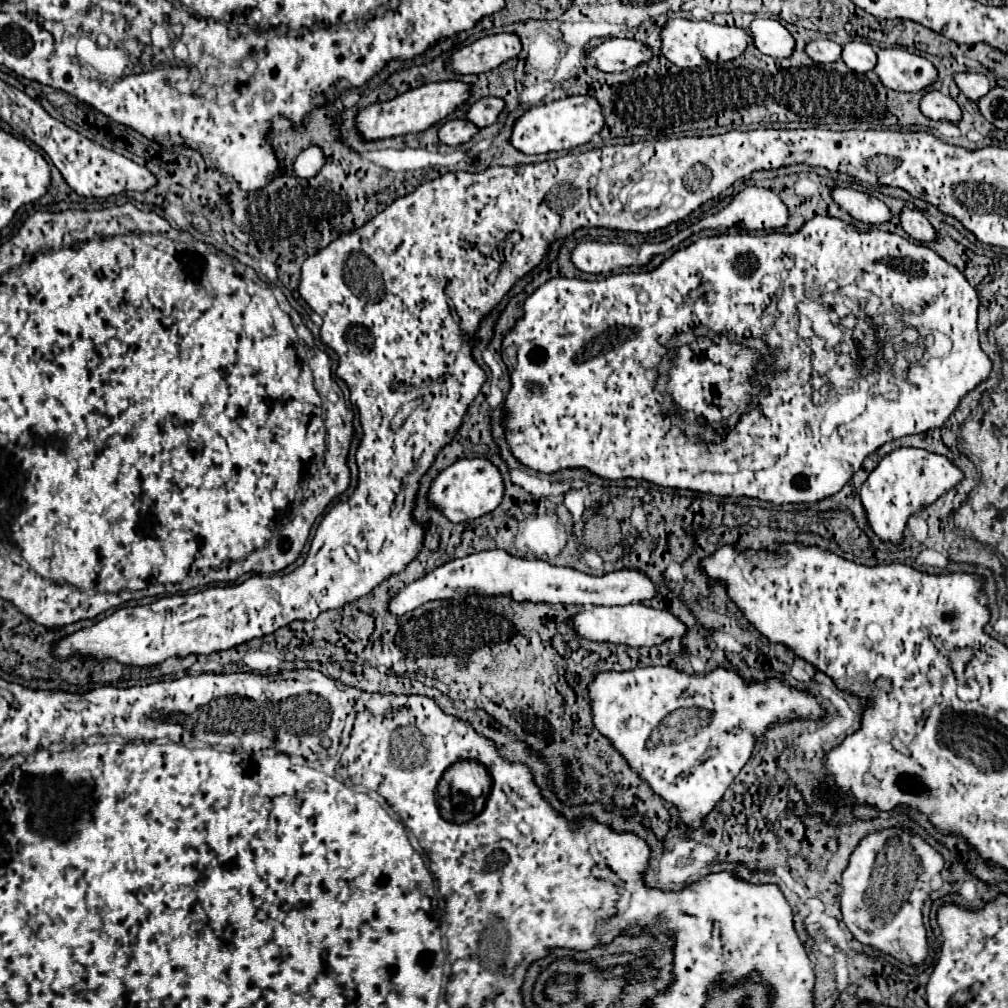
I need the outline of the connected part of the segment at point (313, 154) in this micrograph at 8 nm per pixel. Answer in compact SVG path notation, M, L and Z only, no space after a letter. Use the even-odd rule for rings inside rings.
M308 148L296 158L294 166L288 172L294 176L300 176L300 178L312 178L314 174L318 174L322 164L324 164L322 150L320 148Z

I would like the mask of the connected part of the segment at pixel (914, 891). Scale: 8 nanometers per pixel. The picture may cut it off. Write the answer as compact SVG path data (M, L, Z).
M908 830L868 832L850 856L842 874L842 920L856 940L892 954L904 964L920 964L928 954L922 904L930 896L932 878L944 868L944 858L918 834Z

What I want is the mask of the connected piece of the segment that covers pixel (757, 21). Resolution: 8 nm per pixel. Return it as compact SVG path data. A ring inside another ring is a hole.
M754 18L748 30L752 44L766 56L784 58L790 56L794 50L794 38L778 20Z

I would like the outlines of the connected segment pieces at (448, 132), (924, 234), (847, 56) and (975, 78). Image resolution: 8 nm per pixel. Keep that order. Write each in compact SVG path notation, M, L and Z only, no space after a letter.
M448 120L448 122L444 122L440 126L438 138L440 138L440 142L444 142L448 146L458 146L458 144L468 142L476 132L478 132L478 128L474 124L470 124L470 122Z
M904 208L900 212L900 224L904 228L904 232L908 232L912 238L918 238L920 242L930 242L936 238L934 228L930 226L930 222L926 220L926 216L920 210L910 210Z
M848 42L842 48L842 60L854 72L870 72L876 62L876 52L866 42Z
M962 72L954 76L954 82L958 84L958 88L970 98L970 100L978 100L982 98L982 94L986 94L990 90L990 82L984 74L974 74L974 72Z

